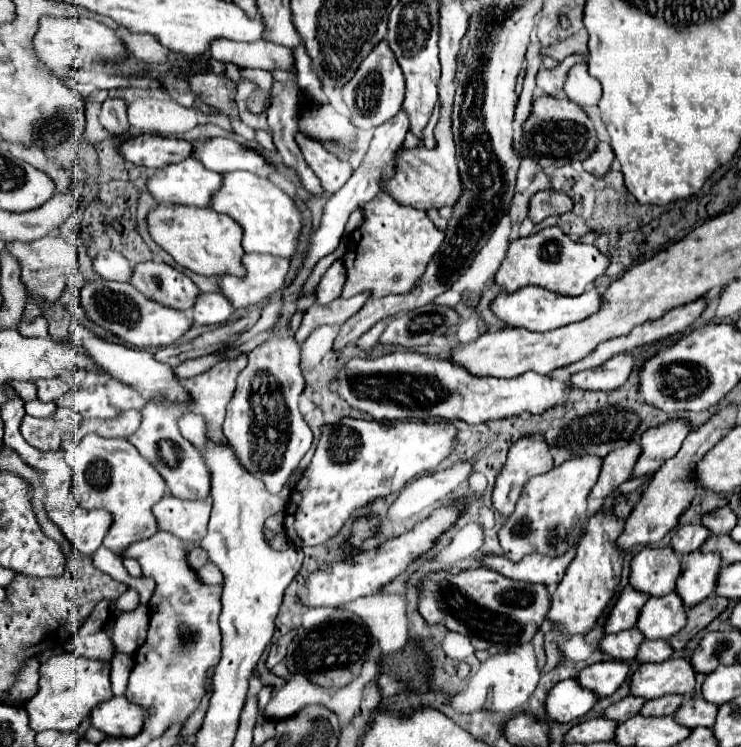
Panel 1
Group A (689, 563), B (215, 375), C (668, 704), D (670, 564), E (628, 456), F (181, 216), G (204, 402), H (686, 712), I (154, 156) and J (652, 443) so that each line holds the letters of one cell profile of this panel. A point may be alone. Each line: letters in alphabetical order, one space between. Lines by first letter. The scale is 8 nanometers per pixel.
A
B G
C
D
E
F
H
I
J

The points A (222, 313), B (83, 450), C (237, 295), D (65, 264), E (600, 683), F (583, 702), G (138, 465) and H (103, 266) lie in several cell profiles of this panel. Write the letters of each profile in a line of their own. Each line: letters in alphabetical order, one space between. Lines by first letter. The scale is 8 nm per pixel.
A
B G
C
D
E
F
H

